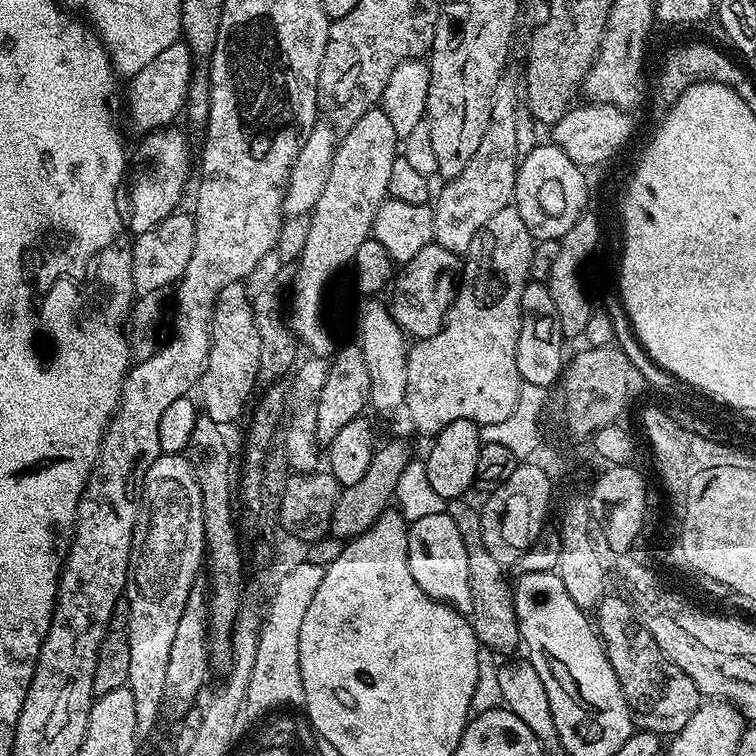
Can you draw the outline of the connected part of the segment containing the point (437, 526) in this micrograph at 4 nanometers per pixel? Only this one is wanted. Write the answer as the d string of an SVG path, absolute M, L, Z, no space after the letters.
M447 511L430 514L427 518L418 518L408 524L408 561L414 582L427 596L443 601L458 612L472 612L466 546L462 542L462 534L458 534L458 526L454 526L454 518L450 518Z

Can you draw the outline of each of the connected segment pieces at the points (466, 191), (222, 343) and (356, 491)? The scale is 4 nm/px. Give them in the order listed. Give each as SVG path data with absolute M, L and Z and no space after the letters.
M502 82L496 87L496 97L492 100L492 117L486 134L482 134L482 143L470 166L458 174L458 178L447 181L441 192L434 196L434 240L446 250L457 254L467 253L474 234L498 214L498 210L509 207L516 195L516 169L518 167L518 142L516 141L514 122L516 121L516 92Z
M230 282L230 286L218 294L218 302L212 311L210 354L198 385L203 415L221 426L234 423L243 414L244 407L246 412L248 399L260 380L262 342L258 338L258 326L254 326L252 296L244 287L241 282Z
M392 440L389 444L381 443L372 455L365 476L353 485L341 489L330 520L331 535L336 535L342 538L341 540L349 540L369 529L393 503L398 478L402 478L402 470L406 470L413 456L414 452L408 449L408 444L404 440Z

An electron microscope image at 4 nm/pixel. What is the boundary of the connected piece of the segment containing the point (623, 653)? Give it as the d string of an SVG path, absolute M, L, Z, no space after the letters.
M605 594L594 609L594 627L608 655L610 666L622 686L626 706L632 715L633 725L641 732L652 732L661 738L671 738L694 718L702 697L698 686L685 672L664 657L655 645L649 629L634 615L634 608L623 595Z

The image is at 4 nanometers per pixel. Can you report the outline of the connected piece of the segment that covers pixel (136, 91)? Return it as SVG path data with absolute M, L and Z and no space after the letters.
M177 42L166 46L154 62L146 62L138 74L127 81L128 84L128 116L140 134L151 134L157 128L166 128L172 120L184 111L184 103L190 90L190 82L194 71L194 57L187 44Z

